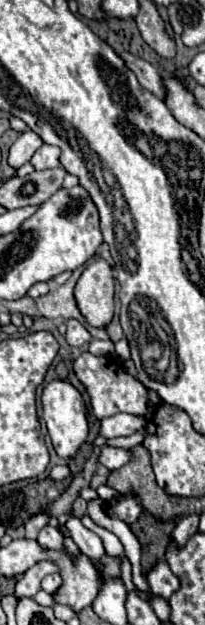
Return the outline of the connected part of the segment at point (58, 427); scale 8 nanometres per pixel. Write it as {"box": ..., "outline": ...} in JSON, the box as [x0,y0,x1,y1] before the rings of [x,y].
{"box":[42,379,88,459],"outline":[[[54,379],[42,391],[42,405],[44,405],[42,417],[46,421],[46,427],[48,427],[48,433],[50,433],[50,439],[54,443],[56,453],[64,459],[72,457],[78,451],[78,447],[86,441],[86,435],[88,435],[86,407],[84,407],[80,391],[74,385],[70,385],[68,381]]]}

